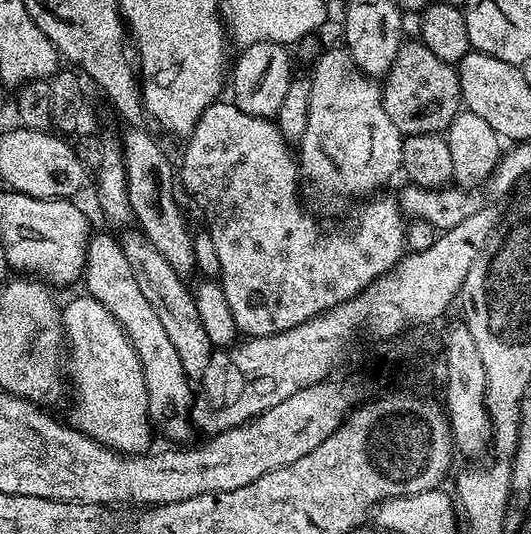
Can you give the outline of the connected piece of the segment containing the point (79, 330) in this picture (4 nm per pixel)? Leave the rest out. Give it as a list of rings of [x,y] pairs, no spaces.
[[[81,293],[64,307],[64,331],[72,345],[72,369],[76,381],[76,395],[80,398],[80,404],[76,407],[75,426],[82,434],[97,439],[101,445],[111,447],[114,451],[147,452],[154,427],[148,414],[146,381],[142,377],[138,353],[128,340],[128,334],[122,329],[122,325],[112,316],[110,309],[106,309],[106,305],[99,303],[90,294]]]

